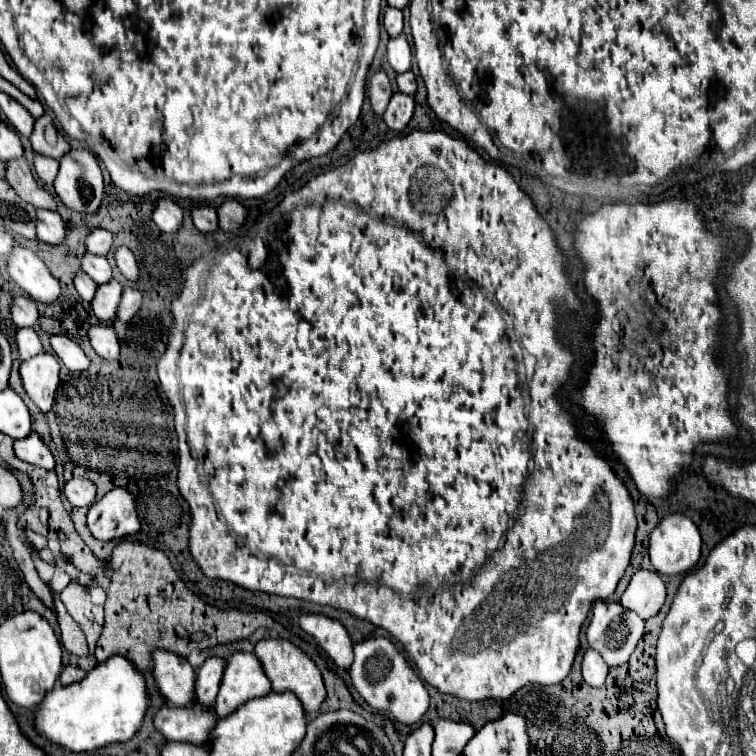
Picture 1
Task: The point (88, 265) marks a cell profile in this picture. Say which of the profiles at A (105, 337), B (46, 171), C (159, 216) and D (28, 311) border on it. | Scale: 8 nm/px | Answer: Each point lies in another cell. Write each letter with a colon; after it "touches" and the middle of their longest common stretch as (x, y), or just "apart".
A: apart
B: apart
C: apart
D: apart

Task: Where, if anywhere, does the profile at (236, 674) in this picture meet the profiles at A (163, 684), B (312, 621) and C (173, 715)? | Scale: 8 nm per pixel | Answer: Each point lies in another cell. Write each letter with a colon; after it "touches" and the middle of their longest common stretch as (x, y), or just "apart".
A: apart
B: apart
C: touches (215, 713)

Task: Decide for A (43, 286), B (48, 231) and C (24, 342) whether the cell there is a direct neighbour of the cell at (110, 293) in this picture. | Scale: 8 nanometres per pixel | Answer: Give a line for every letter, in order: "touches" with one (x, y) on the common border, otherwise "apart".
A: apart
B: apart
C: apart

